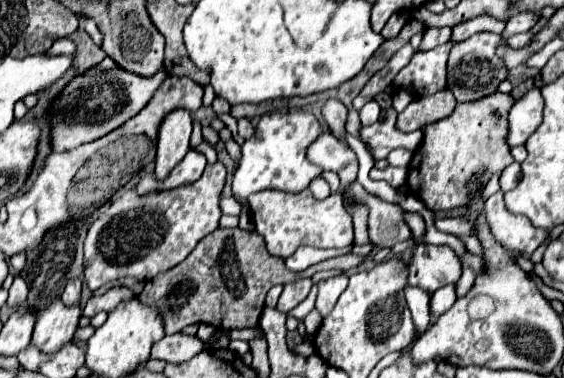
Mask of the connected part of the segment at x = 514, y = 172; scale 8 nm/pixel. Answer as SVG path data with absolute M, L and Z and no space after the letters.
M514 161L510 164L501 174L500 177L500 190L504 193L515 188L522 176L521 165Z

